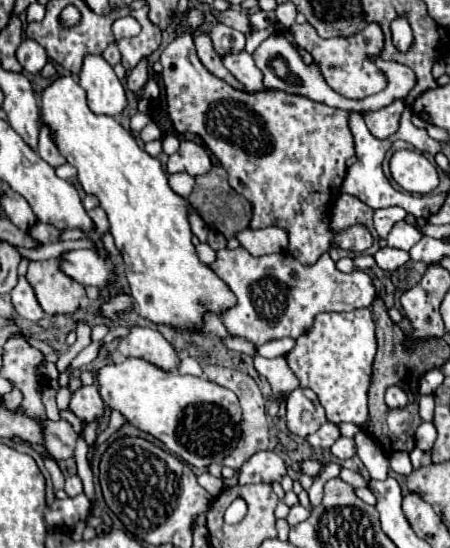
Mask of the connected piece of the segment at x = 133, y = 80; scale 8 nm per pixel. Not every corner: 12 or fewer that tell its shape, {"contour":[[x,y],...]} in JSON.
{"contour":[[143,58],[127,76],[129,90],[139,92],[149,80],[149,60]]}

